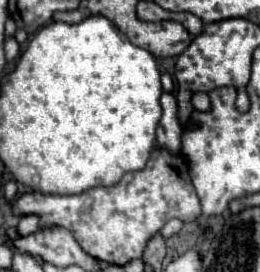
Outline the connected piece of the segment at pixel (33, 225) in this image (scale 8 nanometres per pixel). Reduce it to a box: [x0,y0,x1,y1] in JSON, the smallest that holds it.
[18,214,38,236]

